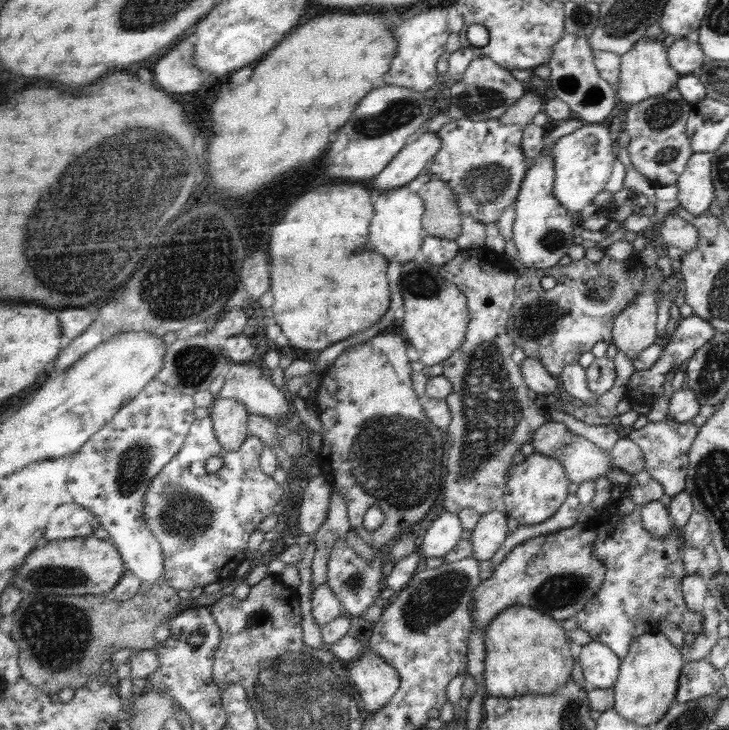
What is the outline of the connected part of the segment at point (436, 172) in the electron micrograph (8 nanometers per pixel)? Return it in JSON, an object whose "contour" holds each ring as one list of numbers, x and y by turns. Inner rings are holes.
{"contour":[[468,118,453,119,439,130,437,136,442,140,442,149,433,160,431,172,433,177,444,180,452,186,452,190,458,196,458,202,461,203,459,208,464,217,470,216,484,226,496,224,503,213,506,212,506,209,516,203,522,180,525,180,526,177,526,170,532,164,532,161,530,162,526,158,526,154,521,148,524,130,524,125,505,125,501,124,498,119,474,122,474,120,468,120]]}

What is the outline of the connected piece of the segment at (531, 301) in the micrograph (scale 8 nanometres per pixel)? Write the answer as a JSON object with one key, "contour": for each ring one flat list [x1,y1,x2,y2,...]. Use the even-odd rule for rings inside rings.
{"contour":[[605,254,598,262,583,257,580,260,572,260,566,265,555,264,552,268,544,268,544,270,526,266,524,271,517,272,517,276,516,302,509,312,506,332,512,338,512,342,524,350,526,357,536,358,553,377,559,376,565,366,578,364,581,355,591,352,596,342,603,340,610,344,614,317,622,312,624,307,628,307,628,303,634,301,638,293,644,289,644,264,637,254,626,260,616,260],[544,276,556,278,556,285,552,290,544,290,540,286,540,280]]}

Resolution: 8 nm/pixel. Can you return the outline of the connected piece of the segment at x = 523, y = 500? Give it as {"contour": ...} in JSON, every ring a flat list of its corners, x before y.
{"contour":[[534,452,526,456,518,466,510,466,508,482,506,482,505,504,514,520,518,520,519,525,534,526,542,524,550,516,554,516,562,503,566,500,568,485,570,480,564,472,564,466,540,452]]}

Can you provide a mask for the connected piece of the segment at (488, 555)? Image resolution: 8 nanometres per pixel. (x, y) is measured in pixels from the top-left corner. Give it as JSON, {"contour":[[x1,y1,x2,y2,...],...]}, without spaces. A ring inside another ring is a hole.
{"contour":[[494,510,480,516,474,527,471,540,473,541,473,557,490,564,490,560,497,555,508,536,506,528,506,514]]}

